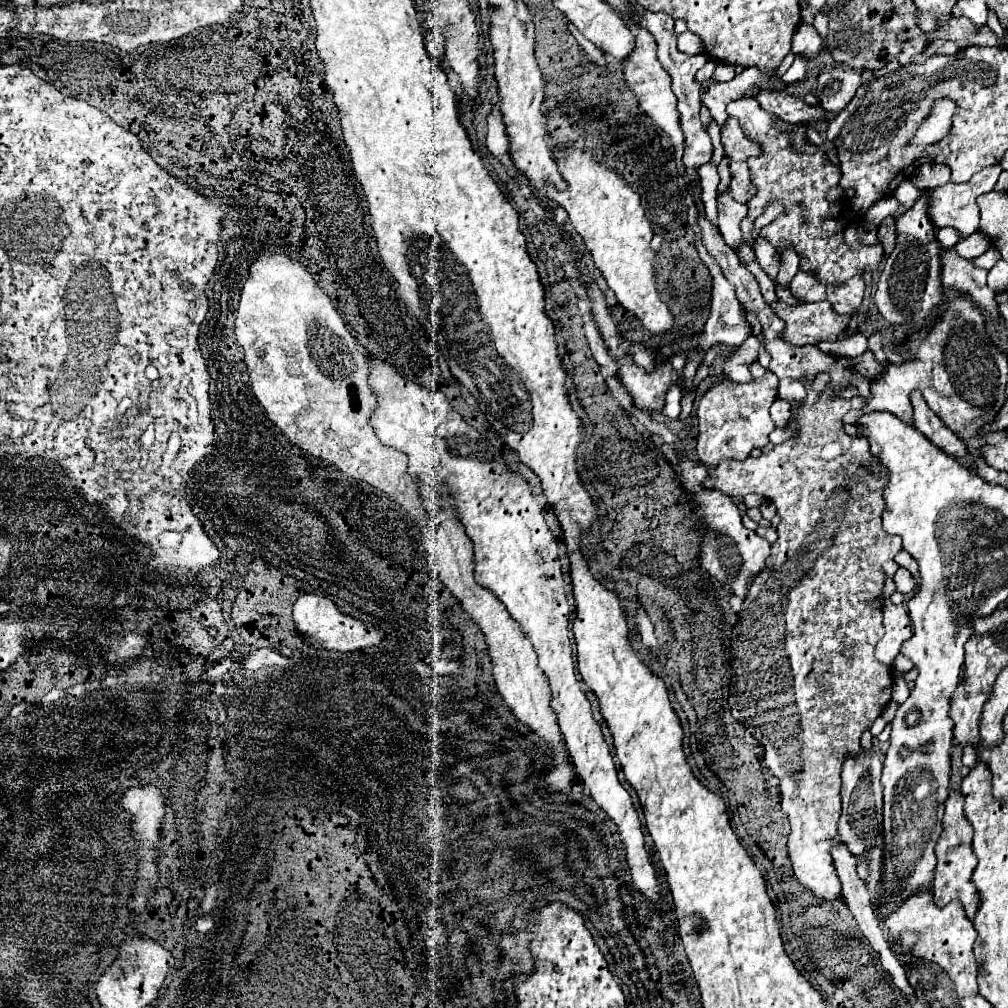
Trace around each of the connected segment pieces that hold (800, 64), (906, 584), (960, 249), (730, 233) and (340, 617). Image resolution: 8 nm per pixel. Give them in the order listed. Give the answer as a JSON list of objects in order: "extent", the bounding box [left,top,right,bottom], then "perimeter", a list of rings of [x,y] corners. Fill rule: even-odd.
[{"extent":[781,54,807,84],"perimeter":[[[797,54],[797,56],[795,56],[795,62],[793,62],[791,68],[781,76],[781,80],[783,80],[785,84],[803,80],[803,78],[805,78],[805,70],[807,70],[807,58],[805,58],[803,54]]]},{"extent":[893,568,915,594],"perimeter":[[[899,568],[899,570],[895,572],[893,580],[895,580],[895,586],[897,586],[897,590],[899,590],[901,594],[909,594],[909,592],[915,588],[915,578],[913,578],[913,576],[909,574],[909,570],[905,570],[905,568]]]},{"extent":[955,230,991,258],"perimeter":[[[977,230],[977,232],[971,234],[969,238],[963,238],[963,240],[955,246],[955,250],[957,250],[957,254],[963,256],[963,258],[977,258],[977,256],[985,254],[985,252],[989,250],[989,246],[991,246],[989,236],[987,236],[985,232],[981,232],[981,230]]]},{"extent":[717,188,747,248],"perimeter":[[[729,188],[719,192],[719,196],[717,196],[717,224],[719,224],[719,230],[725,238],[725,242],[731,248],[737,248],[739,244],[743,244],[739,222],[745,218],[745,214],[747,214],[747,206],[737,202],[731,196]]]},{"extent":[293,594,383,652],"perimeter":[[[303,594],[295,600],[293,624],[311,648],[323,648],[329,652],[357,652],[361,648],[377,646],[383,640],[383,632],[375,624],[345,614],[333,600],[319,594]]]}]

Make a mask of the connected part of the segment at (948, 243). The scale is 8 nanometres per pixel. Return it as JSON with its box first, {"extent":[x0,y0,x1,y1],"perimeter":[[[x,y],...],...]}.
{"extent":[937,228,959,248],"perimeter":[[[939,228],[937,240],[939,240],[939,244],[943,248],[953,248],[957,244],[957,240],[959,240],[959,234],[955,234],[951,228]]]}

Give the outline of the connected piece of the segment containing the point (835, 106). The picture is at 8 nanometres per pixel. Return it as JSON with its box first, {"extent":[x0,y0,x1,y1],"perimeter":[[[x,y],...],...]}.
{"extent":[815,66,861,112],"perimeter":[[[845,66],[821,72],[817,76],[817,90],[815,90],[819,106],[823,106],[823,110],[827,112],[843,110],[851,102],[859,84],[861,84],[861,72],[855,72]]]}

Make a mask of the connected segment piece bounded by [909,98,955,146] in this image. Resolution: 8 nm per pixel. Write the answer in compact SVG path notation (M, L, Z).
M949 98L935 100L933 106L929 108L929 114L923 118L921 126L911 136L909 144L927 146L927 144L935 144L941 138L945 138L945 134L949 134L949 130L951 130L953 114L955 114L955 102L951 102Z

